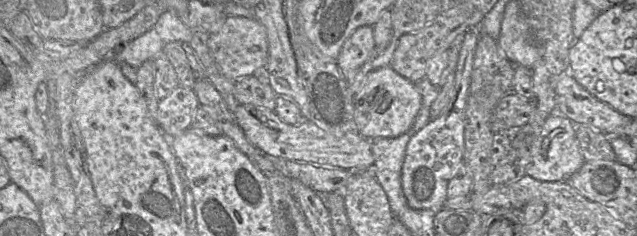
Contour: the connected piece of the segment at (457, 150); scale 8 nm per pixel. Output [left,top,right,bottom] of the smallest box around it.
[401,28,480,212]

